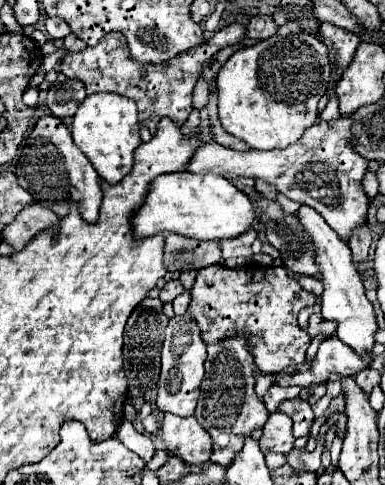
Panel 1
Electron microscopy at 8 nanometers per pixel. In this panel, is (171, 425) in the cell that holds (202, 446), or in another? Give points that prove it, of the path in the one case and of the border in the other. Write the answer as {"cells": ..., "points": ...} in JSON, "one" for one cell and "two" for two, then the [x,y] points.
{"cells":"one","points":[[194,446]]}

